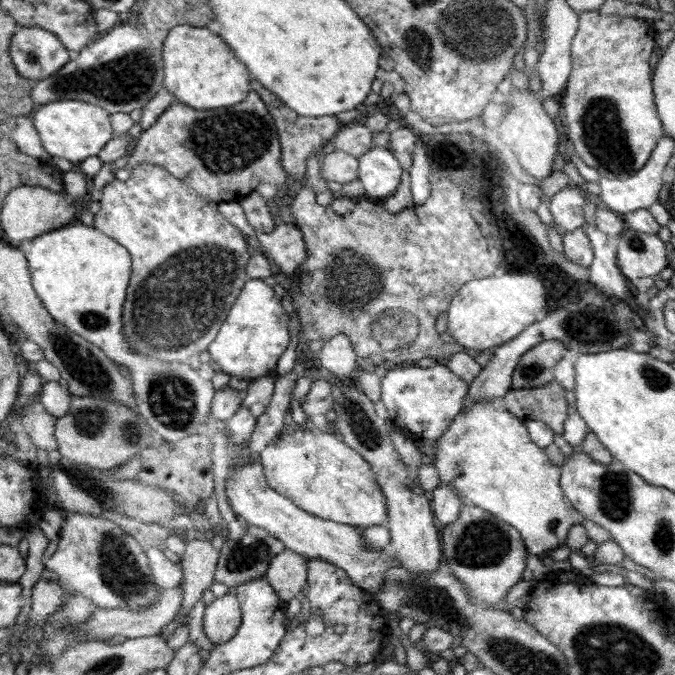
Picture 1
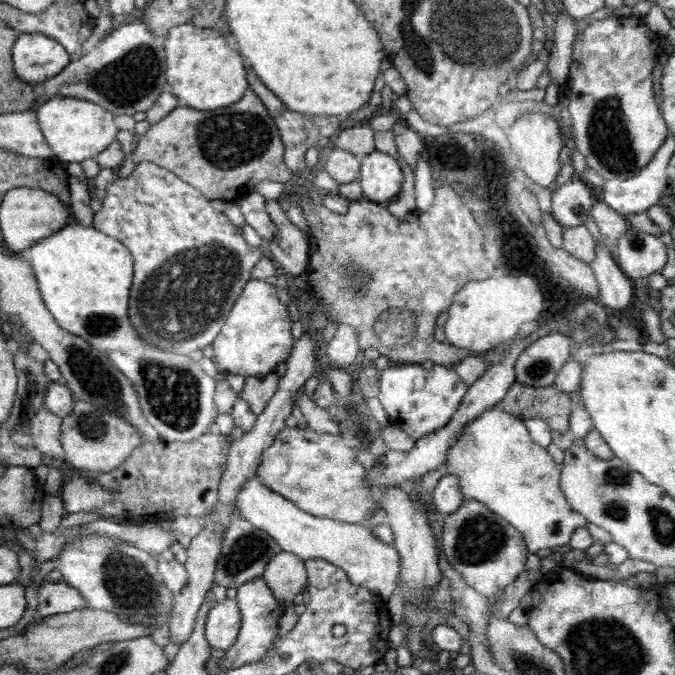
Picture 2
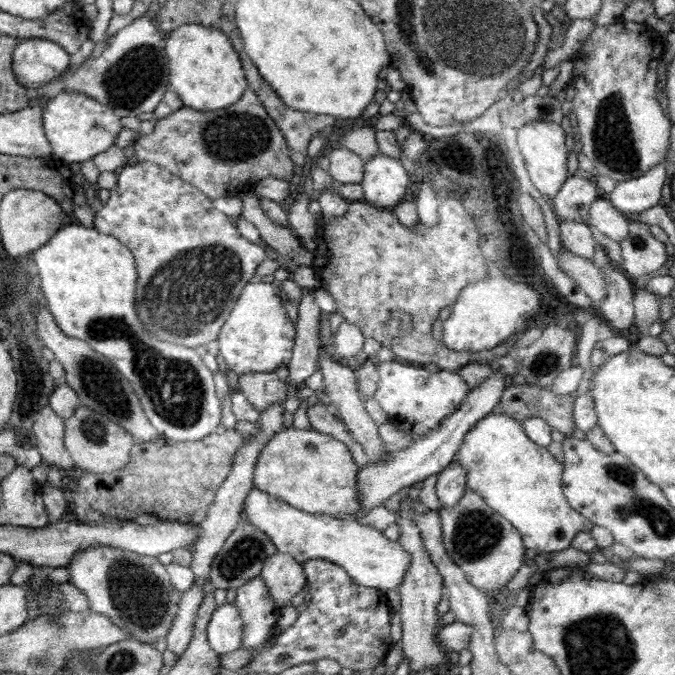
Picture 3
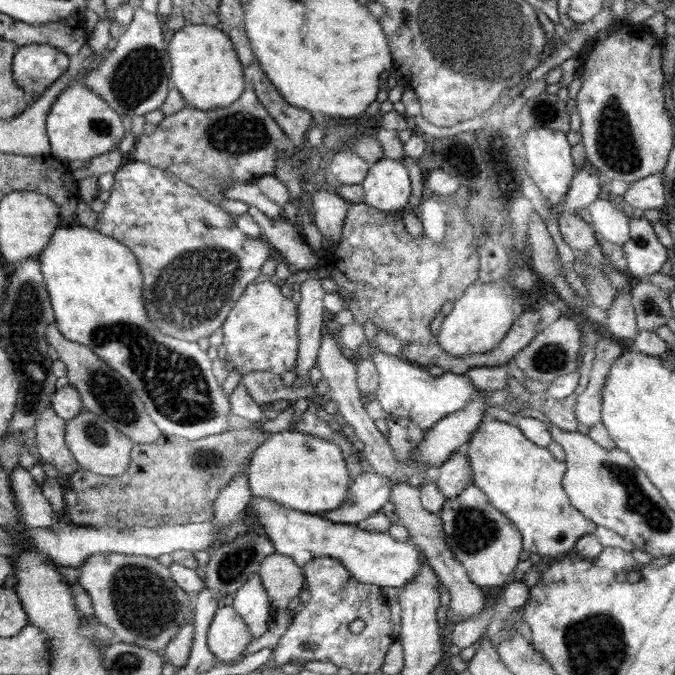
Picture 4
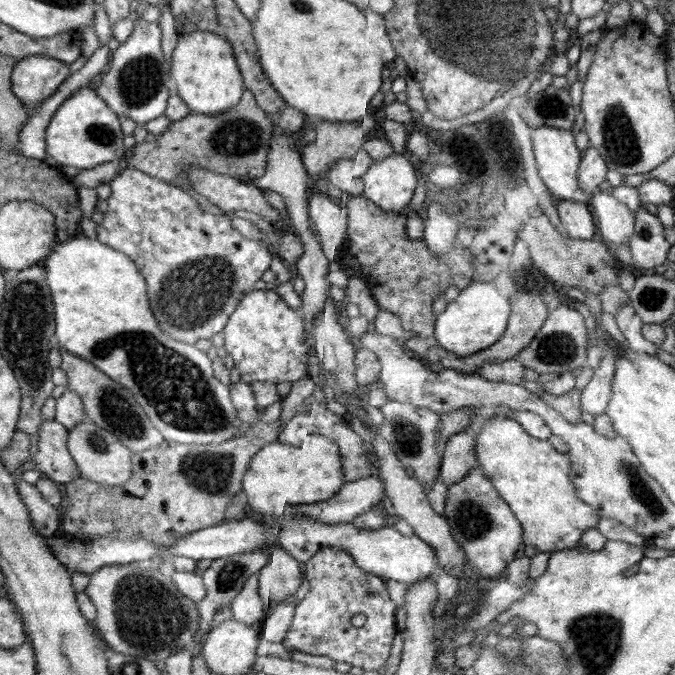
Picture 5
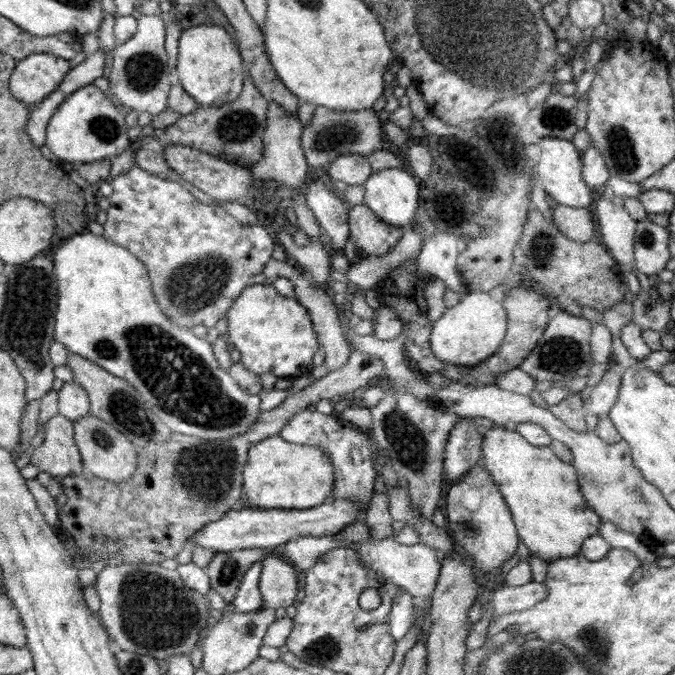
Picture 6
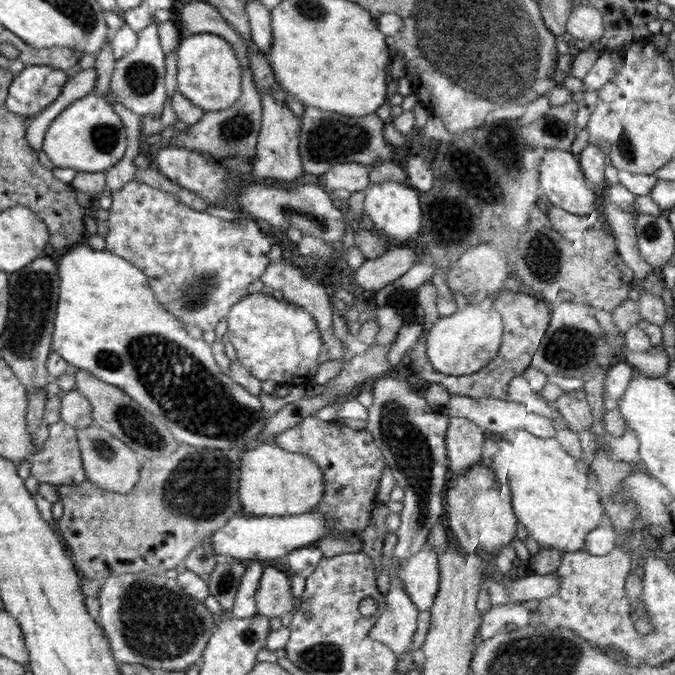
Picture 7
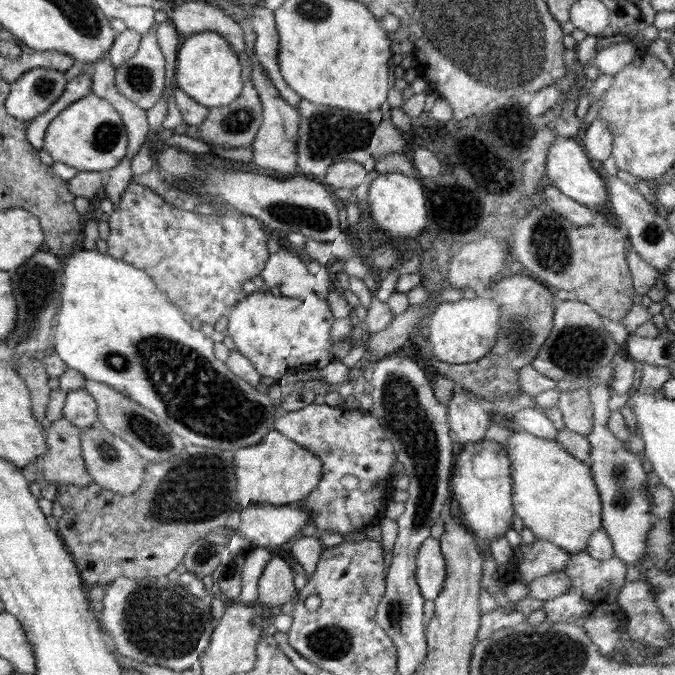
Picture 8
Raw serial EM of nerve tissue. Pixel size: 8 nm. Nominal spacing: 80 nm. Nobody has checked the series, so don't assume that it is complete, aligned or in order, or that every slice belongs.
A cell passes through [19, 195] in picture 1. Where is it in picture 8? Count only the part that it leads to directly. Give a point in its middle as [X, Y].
[14, 236]

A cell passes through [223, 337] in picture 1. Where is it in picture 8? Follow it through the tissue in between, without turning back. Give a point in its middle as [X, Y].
[284, 337]

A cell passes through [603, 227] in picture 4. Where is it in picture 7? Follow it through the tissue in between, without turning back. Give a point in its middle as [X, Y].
[623, 225]

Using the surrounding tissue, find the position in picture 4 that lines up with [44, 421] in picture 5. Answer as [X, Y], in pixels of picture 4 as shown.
[45, 414]

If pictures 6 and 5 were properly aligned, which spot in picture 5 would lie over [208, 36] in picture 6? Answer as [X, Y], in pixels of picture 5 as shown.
[207, 43]

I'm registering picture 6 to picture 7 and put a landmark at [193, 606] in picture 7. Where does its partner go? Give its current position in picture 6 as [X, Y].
[195, 598]

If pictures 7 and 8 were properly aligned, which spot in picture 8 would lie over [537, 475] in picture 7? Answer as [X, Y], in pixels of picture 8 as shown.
[537, 477]

